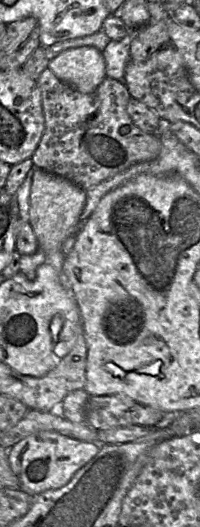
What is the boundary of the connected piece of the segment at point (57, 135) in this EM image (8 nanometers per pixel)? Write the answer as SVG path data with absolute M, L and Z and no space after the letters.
M46 68L38 77L37 84L41 92L45 129L31 160L39 169L70 180L87 190L134 164L154 160L160 154L159 135L143 132L135 126L127 112L131 95L125 83L106 77L94 92L83 94L59 80Z

